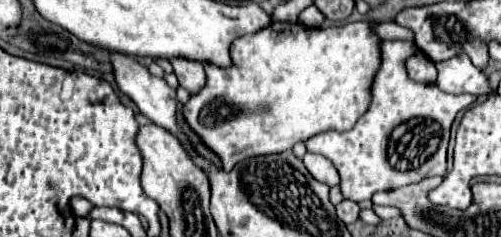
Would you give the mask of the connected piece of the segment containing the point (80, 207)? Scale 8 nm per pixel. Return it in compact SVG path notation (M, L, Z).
M73 197L71 199L71 209L75 211L77 217L85 217L89 213L89 209L93 209L93 205L83 197Z

